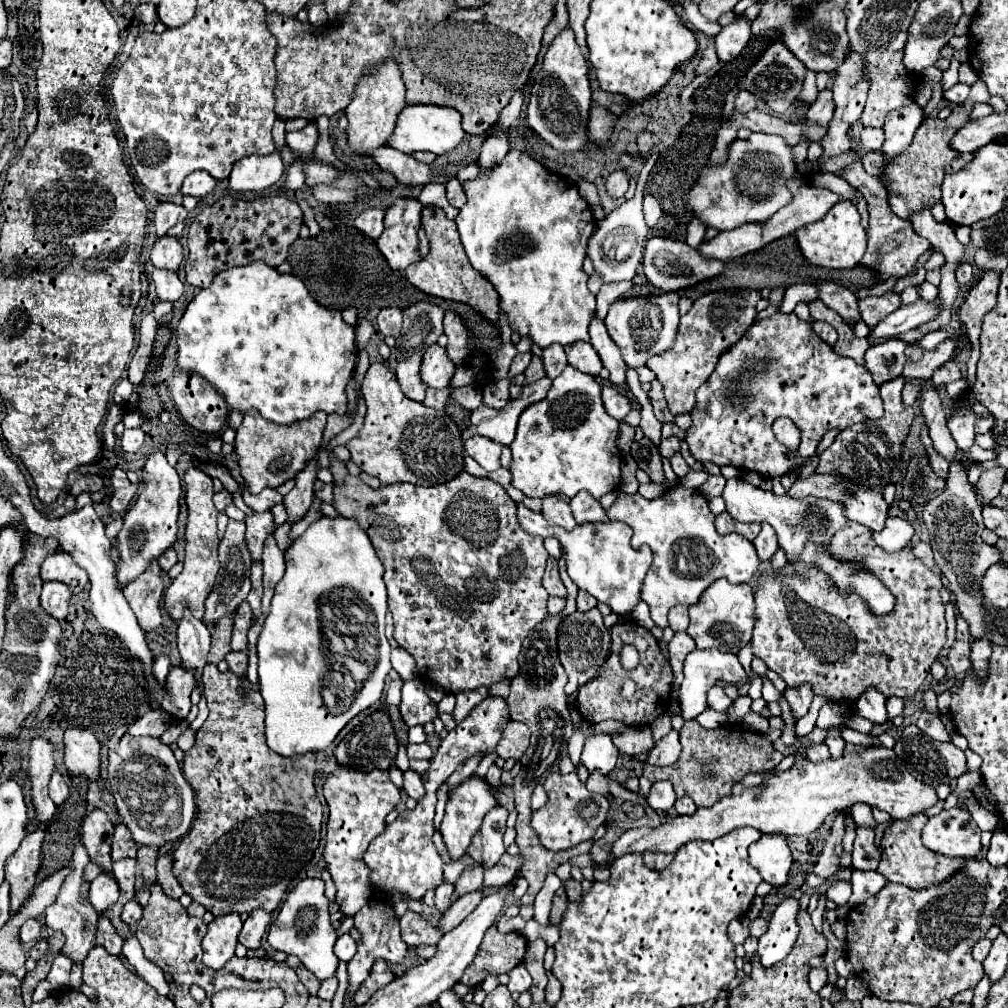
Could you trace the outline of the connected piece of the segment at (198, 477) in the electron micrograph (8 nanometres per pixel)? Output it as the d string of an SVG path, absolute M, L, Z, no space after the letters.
M187 469L185 471L185 491L187 491L187 507L189 507L189 519L187 519L187 531L185 531L185 561L183 571L173 579L169 589L165 591L165 609L171 613L173 619L181 619L185 609L193 609L193 615L201 619L205 615L205 599L211 593L215 585L215 577L219 573L219 537L217 537L217 507L213 503L213 483L211 477L205 475L201 469Z

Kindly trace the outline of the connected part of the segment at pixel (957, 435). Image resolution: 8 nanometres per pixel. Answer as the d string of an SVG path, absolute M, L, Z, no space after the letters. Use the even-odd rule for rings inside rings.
M955 399L951 405L951 417L949 417L949 431L953 439L957 441L957 447L961 451L967 451L974 444L975 425L981 417L973 411L963 413L961 411L961 399Z

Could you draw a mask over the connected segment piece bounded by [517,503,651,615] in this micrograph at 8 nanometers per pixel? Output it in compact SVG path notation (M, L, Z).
M517 503L517 519L521 527L531 535L555 537L559 539L563 551L567 553L567 573L573 579L573 583L591 593L597 601L607 603L613 613L627 615L635 609L635 605L641 601L641 587L643 577L647 575L647 569L651 567L651 549L643 545L641 549L633 549L631 545L631 527L625 523L587 523L577 525L573 531L565 531L559 527L551 527L541 513L531 511L523 503Z

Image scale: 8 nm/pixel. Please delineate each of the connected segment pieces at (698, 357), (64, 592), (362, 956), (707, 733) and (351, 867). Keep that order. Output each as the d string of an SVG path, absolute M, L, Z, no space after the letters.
M729 289L727 293L725 291L715 291L715 293L707 293L703 297L699 297L693 307L689 309L687 315L681 317L681 323L679 323L679 337L673 345L673 349L667 349L663 351L661 355L655 355L647 361L647 367L657 375L659 383L663 385L663 391L665 391L665 397L667 397L667 403L669 403L669 409L673 415L677 413L689 413L695 405L695 391L707 381L707 377L711 375L711 371L715 369L717 365L717 359L723 351L727 351L733 343L737 343L743 333L751 327L751 323L755 321L755 305L757 301L761 299L761 291L755 291L755 289Z
M45 581L41 591L41 605L43 609L47 609L47 613L51 613L57 619L65 619L69 601L71 601L71 589L65 583Z
M369 901L357 915L355 915L355 929L361 935L361 941L357 943L357 953L349 961L349 991L355 993L357 987L365 981L367 973L371 971L373 961L385 959L387 963L401 963L407 955L407 945L401 939L401 927L399 927L399 917L395 915L393 907L383 903L383 901Z
M695 719L685 721L681 729L681 757L669 767L645 765L643 777L649 781L667 779L673 783L675 795L691 797L697 807L711 807L721 797L731 793L733 785L749 773L761 773L773 769L785 755L775 751L767 739L749 731L745 725L721 725L717 729L703 729Z
M337 765L323 781L323 795L329 805L329 821L325 835L323 857L327 869L337 887L337 903L345 915L355 915L371 899L371 869L363 861L363 853L375 837L379 837L387 823L385 817L395 809L401 799L399 787L389 779L383 769L371 769L369 773L351 769L351 765Z

